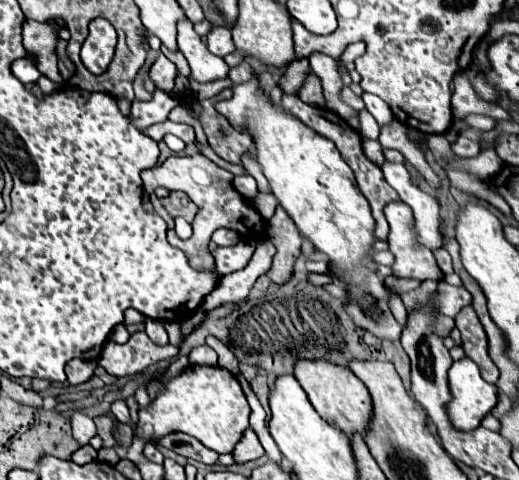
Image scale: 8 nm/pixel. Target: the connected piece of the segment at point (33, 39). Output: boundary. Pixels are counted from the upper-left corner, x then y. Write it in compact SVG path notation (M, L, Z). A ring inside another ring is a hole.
M26 20L22 28L22 38L28 56L34 54L34 58L38 58L40 74L56 84L62 84L64 80L56 66L56 42L58 42L56 28L50 26L48 22Z

